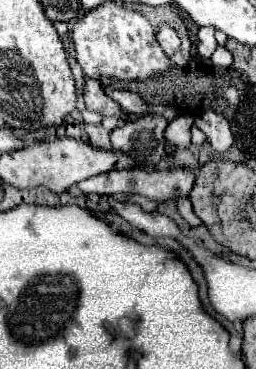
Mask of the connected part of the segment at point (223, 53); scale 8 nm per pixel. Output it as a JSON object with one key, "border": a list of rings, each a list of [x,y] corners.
{"border":[[[218,46],[214,50],[214,54],[210,56],[210,62],[218,68],[230,68],[232,66],[232,54],[224,46]]]}

